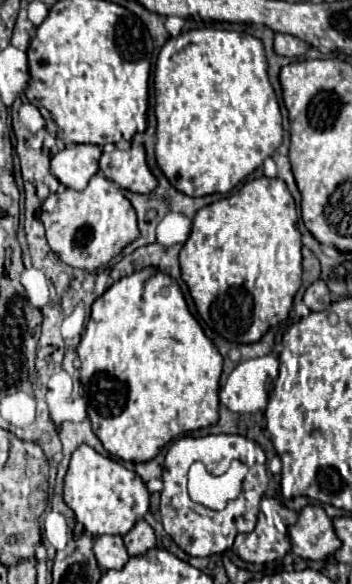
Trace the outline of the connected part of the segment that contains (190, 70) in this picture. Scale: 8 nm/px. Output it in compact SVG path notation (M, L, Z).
M205 27L167 39L155 65L155 153L159 167L179 191L191 197L229 193L281 145L281 111L267 69L263 43L249 33Z

